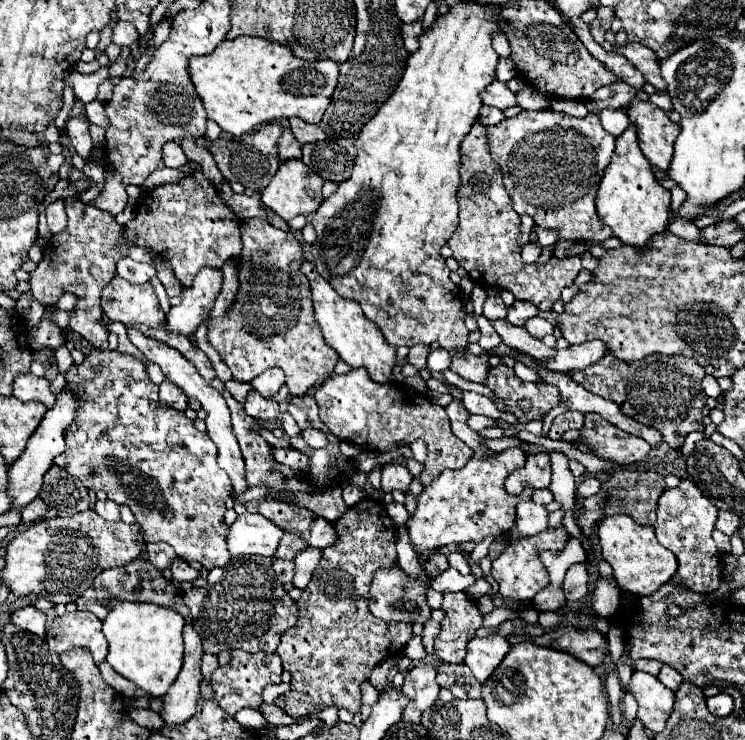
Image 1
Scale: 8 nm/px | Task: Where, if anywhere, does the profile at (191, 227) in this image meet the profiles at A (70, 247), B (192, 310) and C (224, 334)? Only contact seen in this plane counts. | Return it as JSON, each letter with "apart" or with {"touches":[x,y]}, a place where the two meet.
{"A":{"touches":[133,231]},"B":{"touches":[198,272]},"C":{"touches":[240,238]}}

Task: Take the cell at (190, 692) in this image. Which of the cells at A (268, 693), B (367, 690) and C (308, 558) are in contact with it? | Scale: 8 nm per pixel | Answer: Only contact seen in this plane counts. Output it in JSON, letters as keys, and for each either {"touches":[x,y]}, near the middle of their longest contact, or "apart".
{"A":"apart","B":"apart","C":"apart"}

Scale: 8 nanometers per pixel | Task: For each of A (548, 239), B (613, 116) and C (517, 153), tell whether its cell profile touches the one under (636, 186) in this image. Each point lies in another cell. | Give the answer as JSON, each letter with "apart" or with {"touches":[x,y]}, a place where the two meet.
{"A":"apart","B":{"touches":[623,131]},"C":{"touches":[597,190]}}

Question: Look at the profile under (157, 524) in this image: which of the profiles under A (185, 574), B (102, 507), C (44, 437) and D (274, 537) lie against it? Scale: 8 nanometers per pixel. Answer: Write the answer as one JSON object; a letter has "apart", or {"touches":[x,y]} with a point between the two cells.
{"A":{"touches":[183,558]},"B":{"touches":[114,501]},"C":{"touches":[70,423]},"D":{"touches":[226,542]}}

